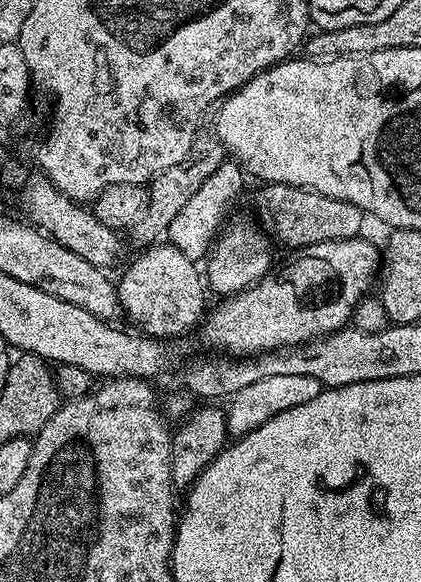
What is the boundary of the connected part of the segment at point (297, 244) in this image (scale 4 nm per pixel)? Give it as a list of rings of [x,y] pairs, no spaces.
[[[266,183],[261,188],[258,193],[258,217],[263,225],[261,228],[275,242],[278,240],[282,245],[290,245],[291,250],[325,241],[357,237],[363,232],[364,214],[360,207],[356,207],[356,203],[332,199],[328,195],[320,195],[316,191],[301,189],[295,185]]]

